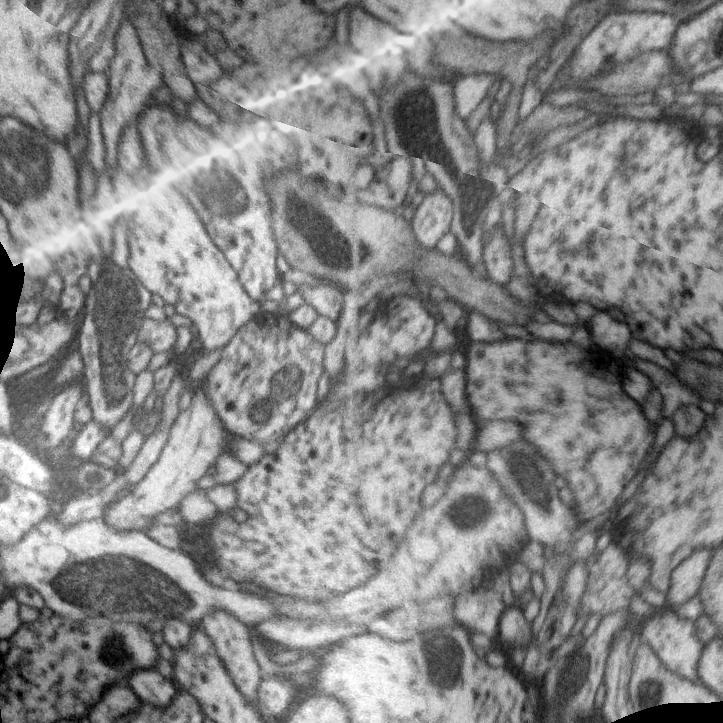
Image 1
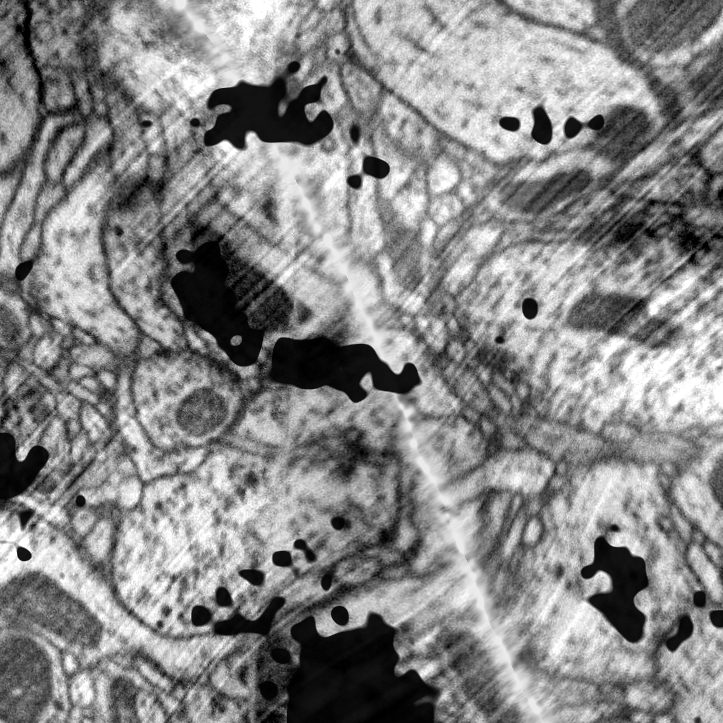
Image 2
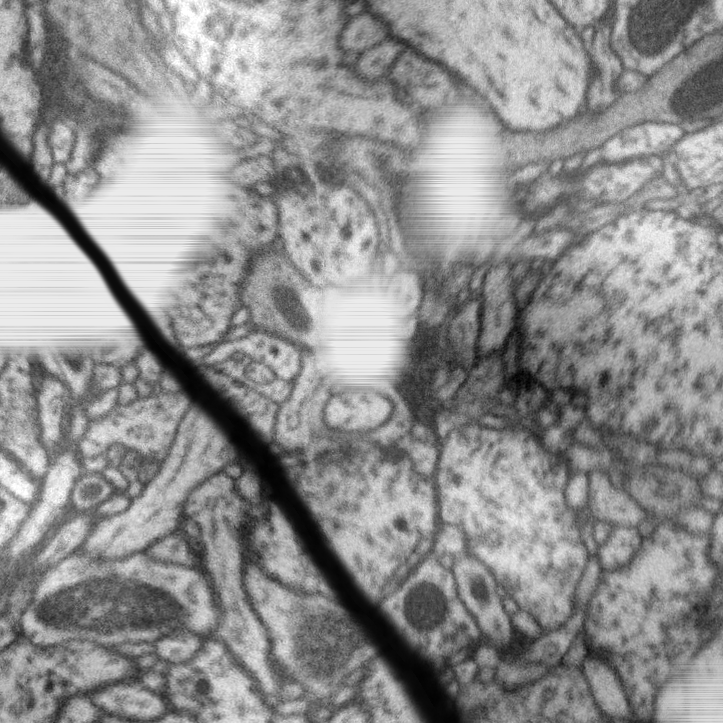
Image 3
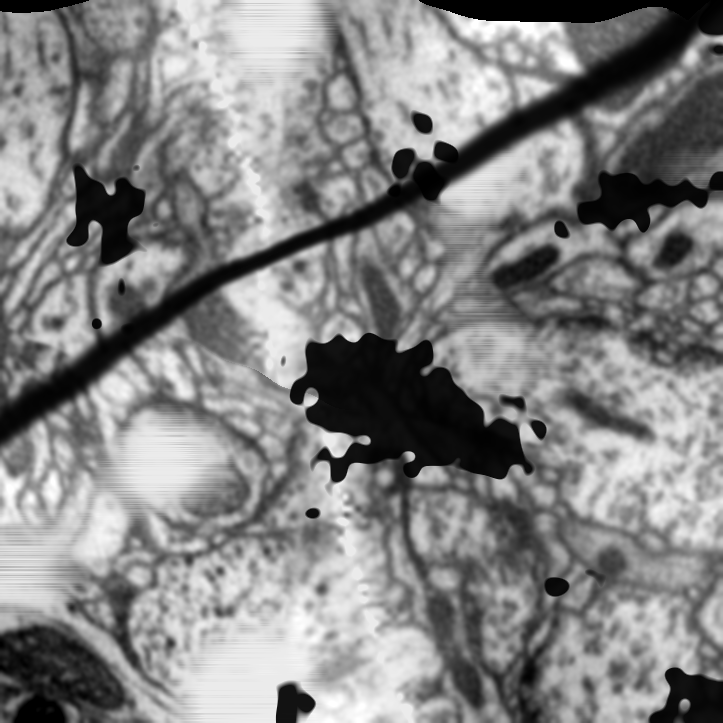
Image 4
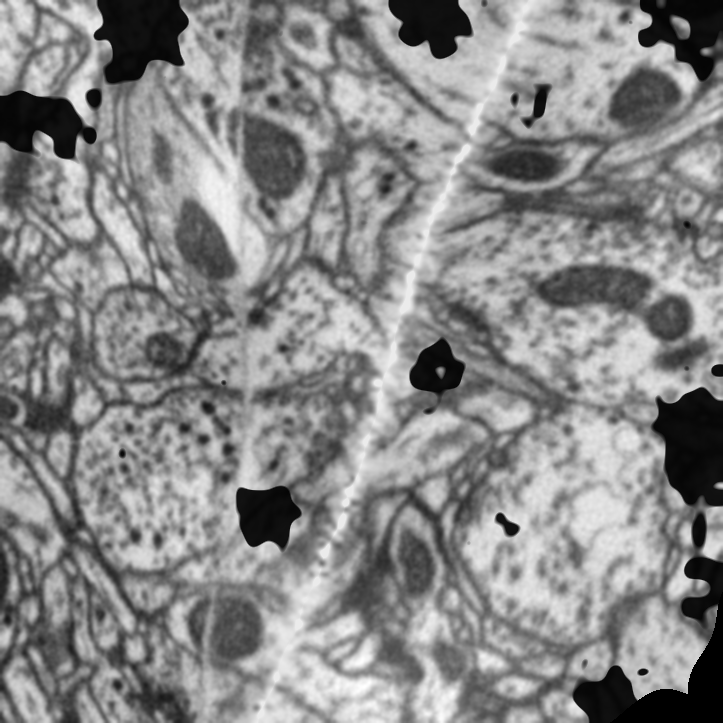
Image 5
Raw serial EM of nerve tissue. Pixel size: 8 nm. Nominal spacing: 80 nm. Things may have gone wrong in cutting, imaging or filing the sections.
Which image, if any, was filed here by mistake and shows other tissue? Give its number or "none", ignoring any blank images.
none

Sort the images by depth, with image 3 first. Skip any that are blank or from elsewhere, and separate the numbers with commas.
3, 1, 4, 2, 5

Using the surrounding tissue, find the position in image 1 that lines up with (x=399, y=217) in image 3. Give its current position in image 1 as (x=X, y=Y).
(x=385, y=120)

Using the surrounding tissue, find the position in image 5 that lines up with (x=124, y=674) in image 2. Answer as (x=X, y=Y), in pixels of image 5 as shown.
(x=82, y=594)

